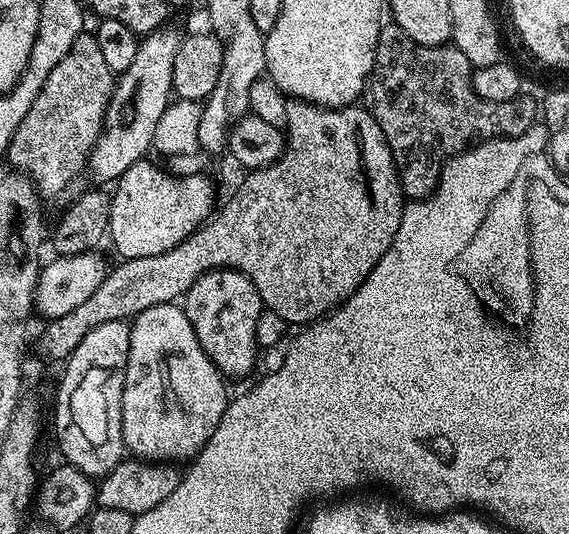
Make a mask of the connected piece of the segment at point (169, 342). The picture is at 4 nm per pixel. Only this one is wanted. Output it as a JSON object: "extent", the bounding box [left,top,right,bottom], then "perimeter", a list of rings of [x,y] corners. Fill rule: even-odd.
{"extent":[122,302,230,465],"perimeter":[[[179,302],[150,305],[150,309],[142,309],[142,313],[131,320],[128,332],[130,351],[126,357],[122,389],[122,437],[127,454],[146,459],[149,463],[173,465],[179,464],[179,459],[195,459],[206,441],[210,441],[210,433],[218,429],[218,421],[222,421],[222,413],[230,402],[230,394],[224,388],[225,376],[220,374],[214,361],[210,361],[198,345],[194,327]]]}

